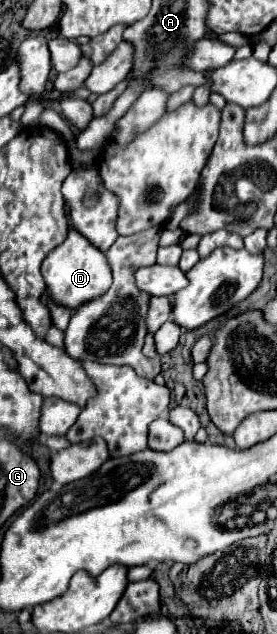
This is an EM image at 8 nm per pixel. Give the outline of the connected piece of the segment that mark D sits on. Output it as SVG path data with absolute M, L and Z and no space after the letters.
M70 229L64 243L60 243L60 247L54 247L44 257L42 277L46 281L52 299L70 309L76 309L80 303L100 297L112 285L112 271L108 267L106 253L88 243L88 239L84 239L84 235L80 235L76 229Z

